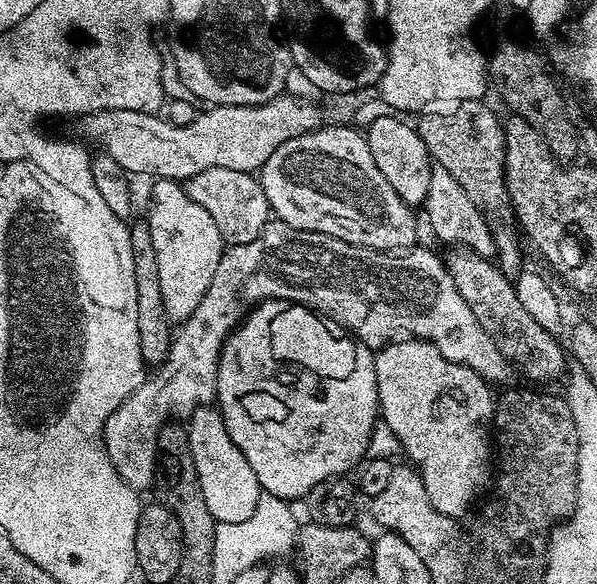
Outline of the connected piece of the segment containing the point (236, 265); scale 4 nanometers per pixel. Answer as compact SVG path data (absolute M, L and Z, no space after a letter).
M276 218L270 219L259 236L251 238L251 242L229 244L221 253L219 267L215 269L215 278L211 278L211 286L207 286L207 294L203 294L199 306L195 306L195 314L180 321L174 331L169 355L160 361L158 368L161 369L154 376L152 373L114 412L109 413L103 433L105 453L111 466L115 466L119 478L123 478L127 486L138 490L153 488L153 475L157 469L158 427L166 423L167 418L188 418L194 408L214 403L221 347L233 329L265 300L287 300L316 306L322 317L333 316L334 325L374 350L380 350L398 338L428 340L437 347L439 354L443 354L443 358L475 370L475 374L482 376L490 385L508 385L512 381L509 379L515 376L513 365L499 350L499 346L495 346L491 334L479 326L479 318L471 314L471 306L463 302L459 290L455 290L455 282L451 282L444 259L429 248L417 247L380 252L374 248L348 244L327 234L295 230L295 226L287 226Z

